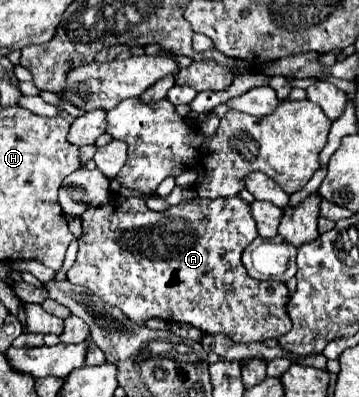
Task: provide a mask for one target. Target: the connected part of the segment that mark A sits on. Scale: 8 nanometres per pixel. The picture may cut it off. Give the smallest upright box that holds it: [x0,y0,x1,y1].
[67,192,291,344]

